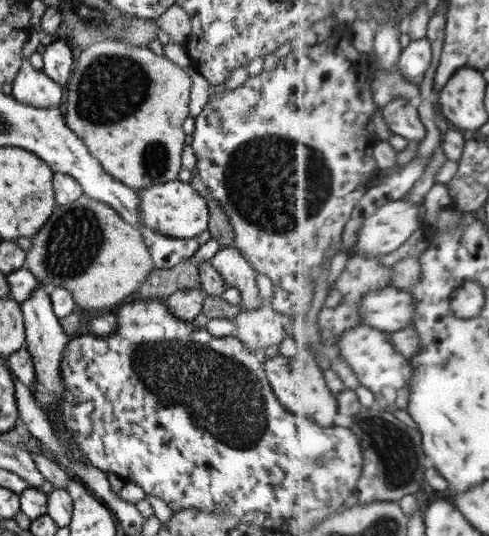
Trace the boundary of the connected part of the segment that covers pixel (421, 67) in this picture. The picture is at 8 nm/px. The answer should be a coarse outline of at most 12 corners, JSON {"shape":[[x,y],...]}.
{"shape":[[412,40],[401,73],[420,86],[433,65],[433,43]]}

